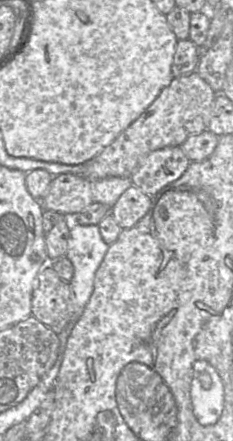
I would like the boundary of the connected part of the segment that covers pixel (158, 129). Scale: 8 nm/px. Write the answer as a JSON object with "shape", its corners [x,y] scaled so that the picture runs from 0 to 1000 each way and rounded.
{"shape":[[[845,161],[742,177],[725,195],[708,197],[657,234],[472,329],[373,370],[343,372],[365,374],[361,401],[386,410],[464,401],[554,401],[562,408],[562,397],[648,345],[721,331],[773,331],[815,306],[888,295],[927,215]]]}

